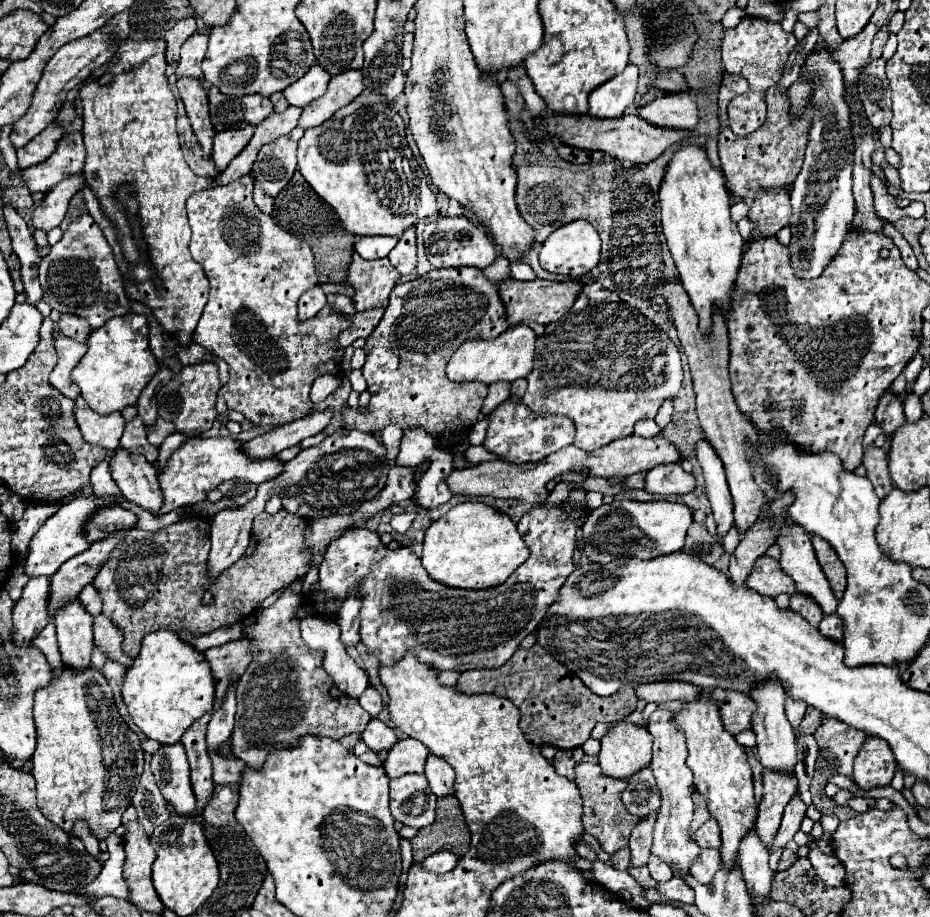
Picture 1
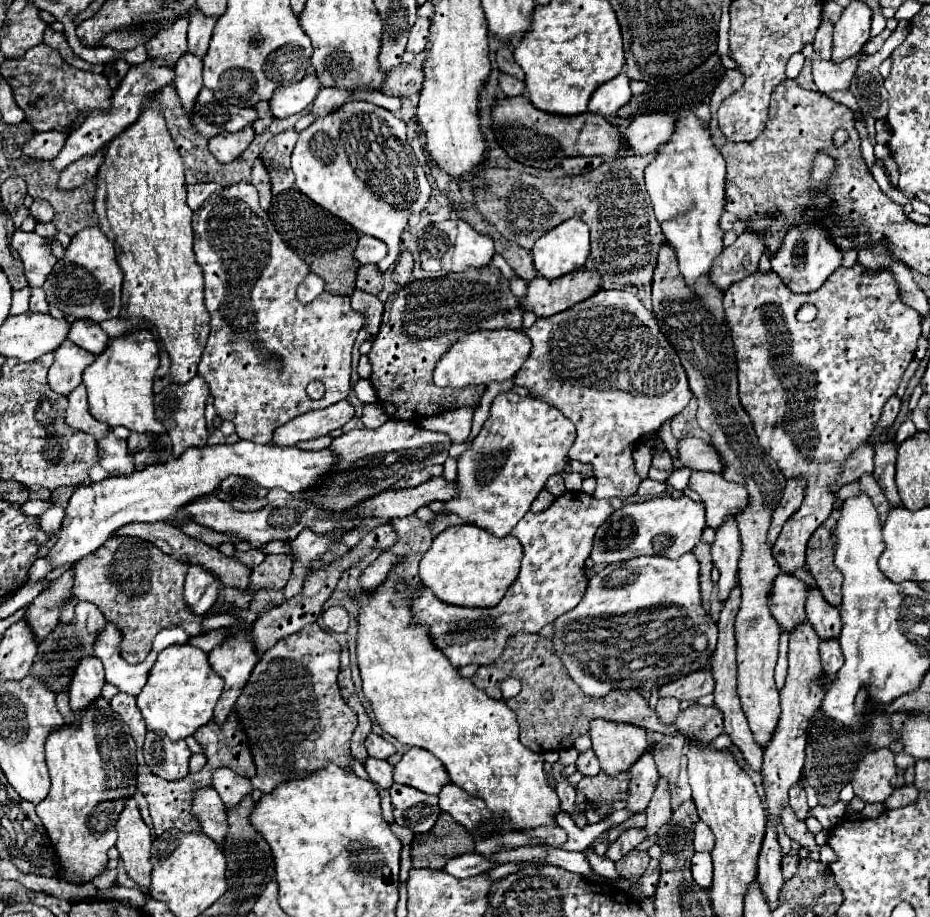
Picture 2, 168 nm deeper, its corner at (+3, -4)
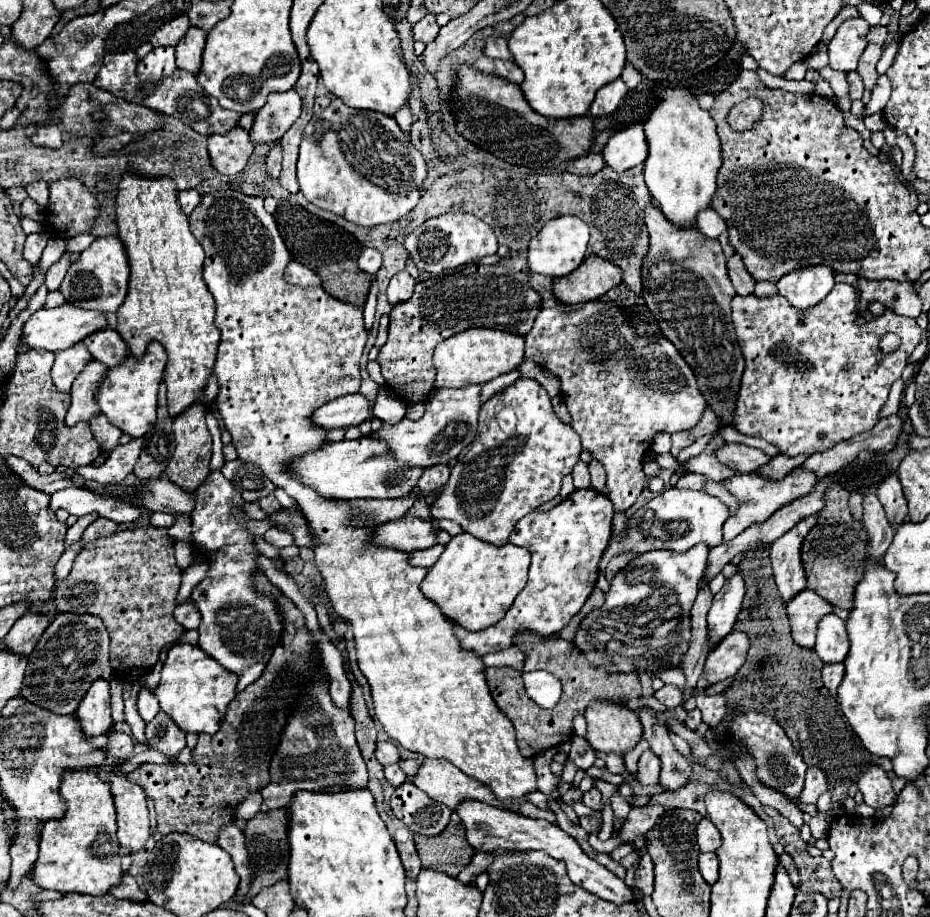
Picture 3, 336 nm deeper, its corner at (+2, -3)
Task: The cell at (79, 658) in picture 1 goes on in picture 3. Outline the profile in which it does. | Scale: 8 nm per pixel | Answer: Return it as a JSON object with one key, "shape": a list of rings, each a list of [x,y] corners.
{"shape":[[[97,679],[91,683],[89,691],[85,693],[85,697],[77,707],[77,717],[87,735],[103,735],[113,725],[107,679]]]}

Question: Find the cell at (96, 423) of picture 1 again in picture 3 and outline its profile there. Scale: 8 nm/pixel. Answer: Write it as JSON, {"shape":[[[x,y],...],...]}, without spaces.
{"shape":[[[93,361],[77,375],[71,389],[71,407],[65,419],[69,425],[75,425],[79,421],[89,423],[93,417],[99,415],[99,407],[93,395],[95,387],[99,387],[99,379],[103,379],[103,371],[107,371],[107,367],[103,367],[103,363],[99,361]]]}

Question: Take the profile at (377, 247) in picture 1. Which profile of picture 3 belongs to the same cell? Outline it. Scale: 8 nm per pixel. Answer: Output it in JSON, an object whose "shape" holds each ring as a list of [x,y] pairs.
{"shape":[[[365,247],[365,249],[363,249],[363,253],[361,253],[361,257],[359,257],[359,269],[367,271],[367,273],[375,273],[375,271],[379,271],[381,263],[383,263],[381,251],[377,251],[377,249],[373,249],[373,247]]]}

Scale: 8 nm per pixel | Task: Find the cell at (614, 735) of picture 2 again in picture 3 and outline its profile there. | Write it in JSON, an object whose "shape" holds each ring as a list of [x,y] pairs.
{"shape":[[[591,703],[585,711],[587,735],[595,751],[625,755],[641,741],[639,715],[617,703]]]}

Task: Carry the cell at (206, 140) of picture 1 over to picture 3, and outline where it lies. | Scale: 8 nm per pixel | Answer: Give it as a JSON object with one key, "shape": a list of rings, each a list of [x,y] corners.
{"shape":[[[191,27],[187,31],[187,35],[175,47],[175,59],[177,59],[177,67],[179,69],[191,71],[193,75],[199,73],[201,61],[203,61],[205,37],[207,37],[207,33],[205,31],[199,31],[195,27]]]}

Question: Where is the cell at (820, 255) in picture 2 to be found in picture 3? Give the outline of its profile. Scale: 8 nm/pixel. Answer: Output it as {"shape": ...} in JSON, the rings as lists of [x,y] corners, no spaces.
{"shape":[[[827,265],[801,267],[783,275],[777,281],[779,295],[787,297],[789,303],[799,309],[807,309],[825,299],[833,285],[833,269]]]}

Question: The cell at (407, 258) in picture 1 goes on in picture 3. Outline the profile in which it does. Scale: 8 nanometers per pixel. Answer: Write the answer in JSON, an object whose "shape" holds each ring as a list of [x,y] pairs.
{"shape":[[[405,269],[399,271],[397,275],[391,277],[389,287],[387,287],[389,303],[395,305],[395,303],[401,303],[401,301],[407,301],[413,293],[413,287],[415,287],[415,279]]]}

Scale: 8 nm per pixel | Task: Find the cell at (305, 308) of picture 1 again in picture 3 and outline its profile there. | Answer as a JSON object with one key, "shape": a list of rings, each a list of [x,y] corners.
{"shape":[[[297,261],[289,263],[289,267],[285,271],[285,279],[287,279],[287,283],[297,285],[297,287],[319,287],[321,285],[319,275]]]}

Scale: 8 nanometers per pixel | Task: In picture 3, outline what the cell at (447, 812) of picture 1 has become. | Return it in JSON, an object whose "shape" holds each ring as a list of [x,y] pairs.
{"shape":[[[451,815],[451,823],[435,837],[415,833],[415,847],[423,867],[457,877],[457,873],[471,861],[475,849],[467,843],[463,823],[457,815]]]}

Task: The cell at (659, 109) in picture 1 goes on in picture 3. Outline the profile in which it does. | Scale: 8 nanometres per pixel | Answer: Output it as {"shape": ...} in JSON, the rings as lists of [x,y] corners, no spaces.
{"shape":[[[635,123],[623,131],[617,131],[603,149],[603,159],[615,171],[627,171],[647,159],[647,139],[643,123]]]}

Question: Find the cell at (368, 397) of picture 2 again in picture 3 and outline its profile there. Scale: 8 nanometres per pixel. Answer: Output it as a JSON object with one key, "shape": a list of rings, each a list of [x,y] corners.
{"shape":[[[381,385],[373,403],[373,417],[379,417],[385,423],[399,423],[399,419],[405,417],[405,405],[399,403],[399,399],[395,399],[393,395],[389,395],[387,387]]]}

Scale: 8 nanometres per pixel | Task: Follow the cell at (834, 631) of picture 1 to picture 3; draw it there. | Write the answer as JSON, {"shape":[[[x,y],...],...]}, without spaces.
{"shape":[[[825,663],[823,665],[823,671],[821,671],[821,679],[823,679],[823,685],[831,691],[831,695],[835,695],[837,687],[841,685],[841,679],[843,679],[843,663]]]}

